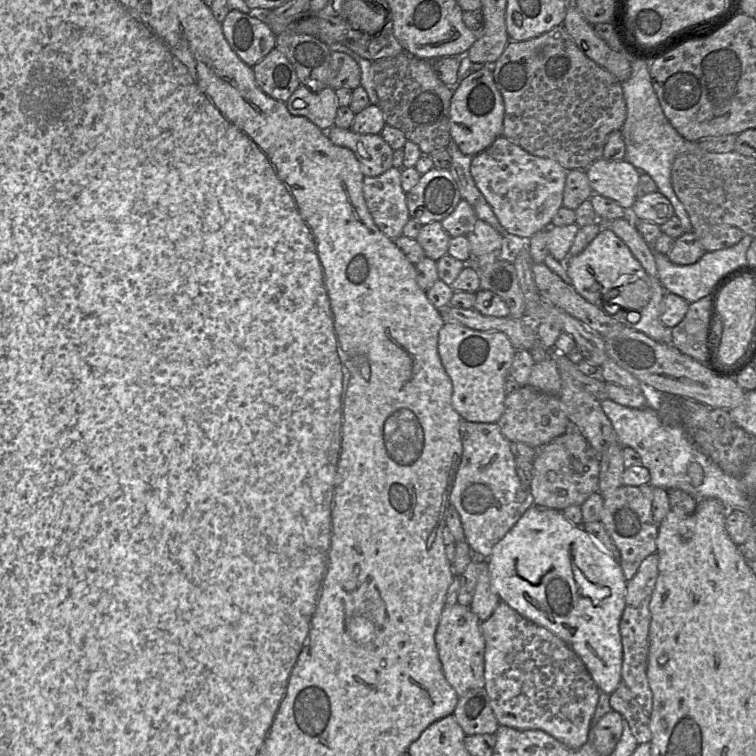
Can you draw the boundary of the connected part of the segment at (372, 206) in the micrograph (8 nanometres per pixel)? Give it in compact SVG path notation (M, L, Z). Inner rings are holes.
M390 168L376 177L364 177L363 194L367 208L379 230L393 241L402 236L402 230L410 220L406 195L401 187L401 169Z

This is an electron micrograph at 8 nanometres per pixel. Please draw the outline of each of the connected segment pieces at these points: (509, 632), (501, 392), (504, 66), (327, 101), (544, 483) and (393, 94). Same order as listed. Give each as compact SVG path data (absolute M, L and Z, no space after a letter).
M500 601L495 608L493 614L486 621L481 622L481 633L485 639L485 689L491 700L491 707L502 726L512 727L518 730L543 730L550 734L564 745L578 749L582 747L589 738L589 731L592 727L592 719L599 701L601 691L592 679L586 666L580 657L571 649L571 647L560 637L552 633L550 630L543 626L539 626L532 621L526 619L519 614L515 609L511 608L507 603Z
M445 322L438 335L438 353L453 385L452 406L462 419L497 423L505 407L505 383L516 349L501 331L479 331L458 322Z
M563 25L556 26L536 38L525 41L510 41L494 63L493 79L504 103L504 119L501 136L533 156L554 160L567 171L586 170L593 162L600 159L603 154L606 137L613 131L620 131L626 119L626 104L622 92L622 83L609 71L586 57Z
M300 85L285 102L294 116L304 116L326 132L334 126L339 105L330 87L309 88Z
M569 421L565 433L538 448L530 491L535 505L563 511L568 506L581 506L591 494L599 492L599 475L600 455Z
M402 52L394 57L372 62L372 77L387 125L399 129L407 140L415 143L423 155L447 148L451 138L449 132L449 107L453 95L452 87L446 86L435 74L433 61L423 60Z

